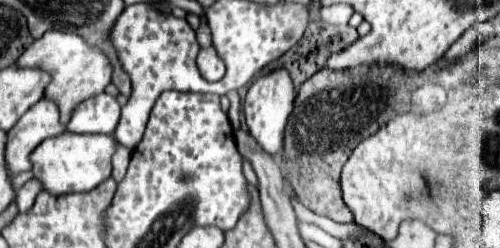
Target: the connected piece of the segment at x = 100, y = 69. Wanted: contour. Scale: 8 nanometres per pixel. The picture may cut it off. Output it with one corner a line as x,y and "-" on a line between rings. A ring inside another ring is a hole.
45,32
37,38
17,60
17,66
37,66
53,74
51,84
45,90
45,98
53,98
61,110
61,122
71,120
71,112
87,98
99,96
111,84
113,66
109,58
97,46
85,42
85,38
69,32

